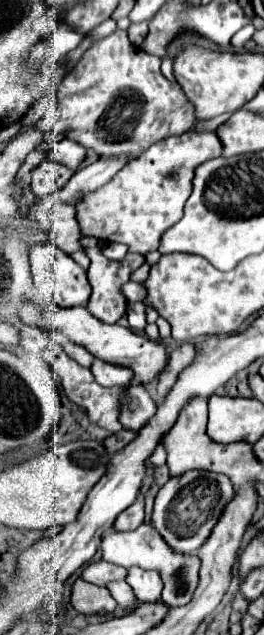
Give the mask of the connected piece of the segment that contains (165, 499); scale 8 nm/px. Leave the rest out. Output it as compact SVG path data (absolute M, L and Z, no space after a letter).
M188 471L180 477L172 477L156 495L154 511L152 511L152 527L176 553L196 553L198 547L206 541L212 527L216 525L222 507L232 497L232 485L228 477L216 475L216 473L200 473L200 471Z

